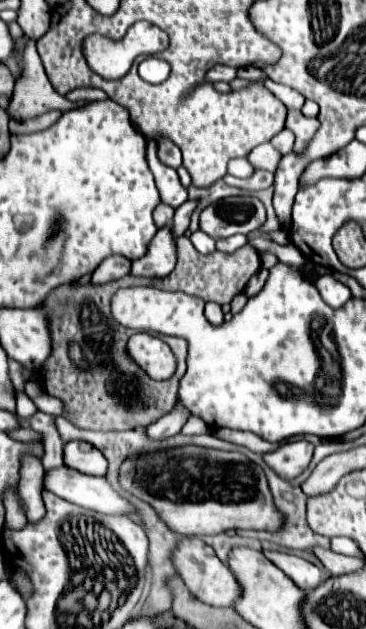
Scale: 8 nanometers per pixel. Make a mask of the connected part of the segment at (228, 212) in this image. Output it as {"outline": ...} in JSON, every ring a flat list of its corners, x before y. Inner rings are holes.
{"outline":[[226,197,200,213,200,231,212,239,252,233,266,221,266,209,256,197]]}

